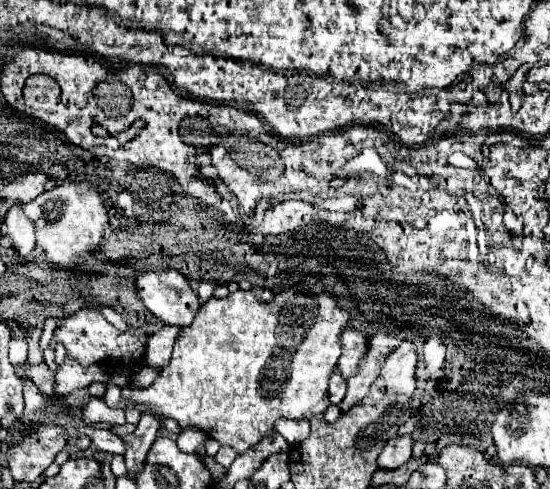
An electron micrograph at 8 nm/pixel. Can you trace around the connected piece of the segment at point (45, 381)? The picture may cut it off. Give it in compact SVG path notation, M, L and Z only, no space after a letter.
M24 364L24 366L16 368L16 374L18 374L20 378L24 378L24 376L32 378L34 384L40 388L40 392L44 392L44 394L48 394L48 396L58 396L58 394L54 392L54 374L50 372L50 368L48 368L46 364L38 364L38 366L28 366L28 364Z

